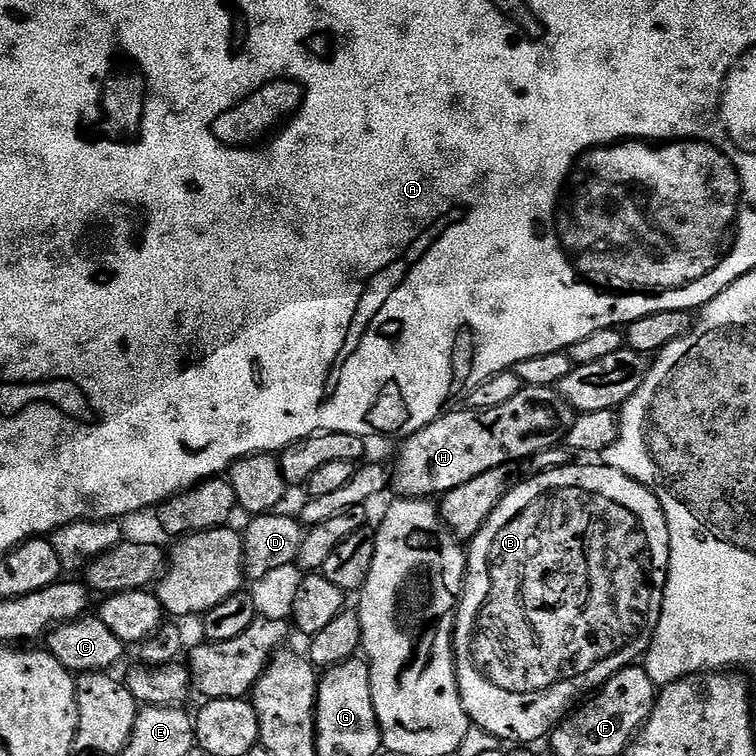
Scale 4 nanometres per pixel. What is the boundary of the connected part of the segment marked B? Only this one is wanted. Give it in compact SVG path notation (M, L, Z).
M573 462L565 468L551 468L549 472L538 472L529 477L529 480L527 477L512 488L510 494L501 498L499 506L492 511L480 533L467 545L468 571L464 595L460 597L460 607L456 609L456 633L452 639L452 648L456 651L456 681L469 721L475 727L494 734L502 742L516 740L512 742L520 746L532 746L535 740L543 736L545 739L581 701L591 697L604 687L608 679L617 676L624 668L633 667L643 657L654 638L658 618L662 614L670 562L670 534L662 506L654 493L634 478L603 462Z

